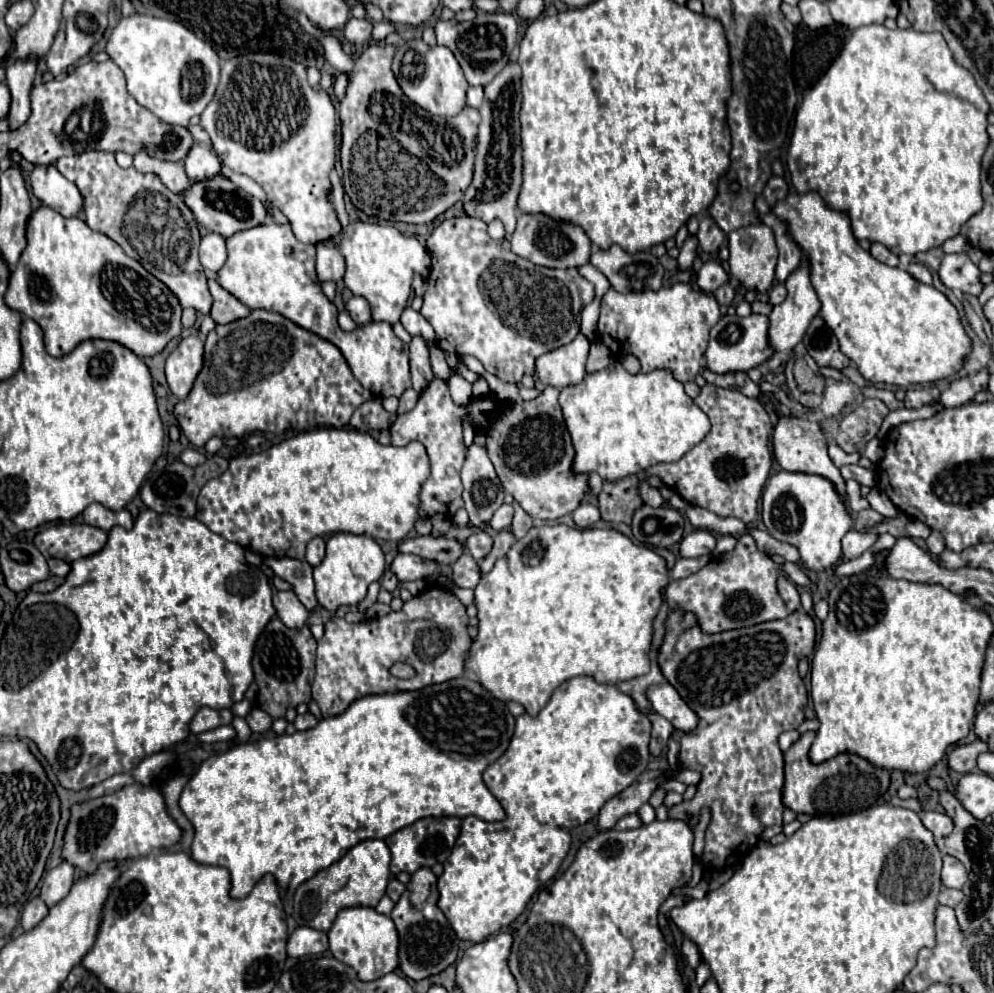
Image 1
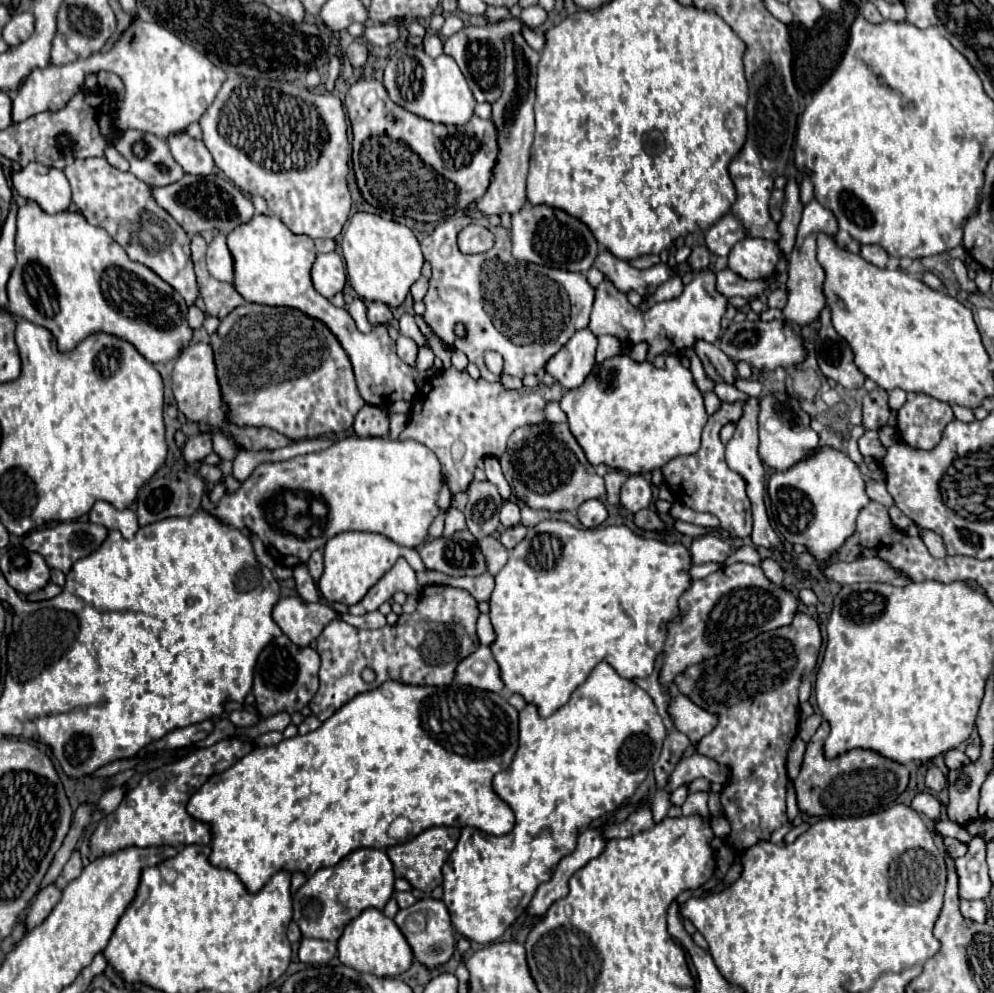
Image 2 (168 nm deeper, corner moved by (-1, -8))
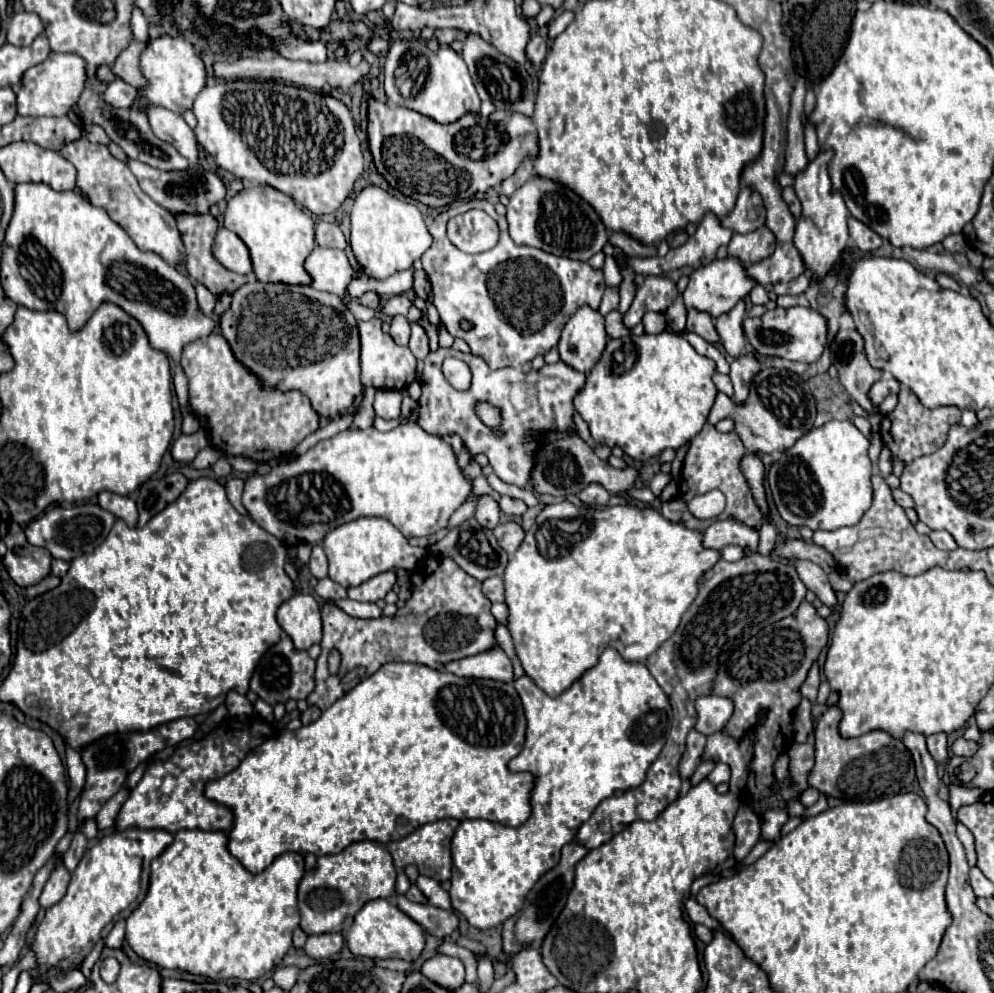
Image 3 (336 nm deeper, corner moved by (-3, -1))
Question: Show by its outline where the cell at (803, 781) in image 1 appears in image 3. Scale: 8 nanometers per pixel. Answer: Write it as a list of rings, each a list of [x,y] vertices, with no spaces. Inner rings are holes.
[[[833,706],[819,716],[815,728],[815,768],[809,774],[809,784],[819,792],[841,800],[871,802],[899,794],[915,780],[915,766],[903,740],[885,730],[873,730],[859,738],[843,738],[839,734],[841,708]],[[843,752],[843,762],[841,762]],[[857,758],[857,766],[855,766]]]

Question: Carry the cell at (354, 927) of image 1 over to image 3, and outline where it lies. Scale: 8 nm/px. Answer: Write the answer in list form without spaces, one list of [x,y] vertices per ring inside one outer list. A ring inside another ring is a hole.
[[[385,898],[369,900],[355,914],[355,922],[351,924],[351,928],[347,932],[343,932],[343,936],[345,936],[345,942],[347,942],[349,950],[355,956],[365,956],[365,958],[415,960],[425,948],[425,932],[423,932],[423,928]]]

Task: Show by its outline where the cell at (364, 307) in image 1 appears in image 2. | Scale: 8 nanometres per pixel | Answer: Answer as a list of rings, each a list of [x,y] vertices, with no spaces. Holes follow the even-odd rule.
[[[367,303],[367,319],[371,321],[371,325],[381,325],[381,323],[389,323],[393,319],[391,309],[385,303]]]

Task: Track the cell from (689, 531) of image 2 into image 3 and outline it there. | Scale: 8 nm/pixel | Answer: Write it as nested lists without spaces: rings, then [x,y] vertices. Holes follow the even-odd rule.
[[[705,424],[703,430],[691,440],[691,448],[687,452],[687,460],[683,464],[683,476],[679,482],[679,495],[669,501],[662,502],[662,515],[672,522],[681,522],[687,528],[692,527],[691,529],[703,531],[705,529],[703,526],[706,524],[692,516],[688,511],[687,501],[699,496],[699,494],[705,494],[709,490],[719,488],[727,498],[727,510],[721,514],[721,518],[735,516],[737,520],[745,522],[747,526],[759,526],[759,522],[763,520],[763,514],[761,514],[761,508],[757,506],[757,502],[749,490],[747,478],[743,476],[743,470],[739,466],[743,456],[745,456],[745,450],[743,450],[743,444],[737,438],[737,434],[721,434],[711,424]]]

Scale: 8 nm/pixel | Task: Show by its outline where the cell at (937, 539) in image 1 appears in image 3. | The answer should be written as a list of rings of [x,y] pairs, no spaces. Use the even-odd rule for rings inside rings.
[[[941,530],[941,532],[931,532],[931,542],[937,546],[937,548],[941,548],[941,550],[955,550],[957,548],[957,542],[953,540],[953,536],[949,534],[949,532],[945,532],[945,530]]]

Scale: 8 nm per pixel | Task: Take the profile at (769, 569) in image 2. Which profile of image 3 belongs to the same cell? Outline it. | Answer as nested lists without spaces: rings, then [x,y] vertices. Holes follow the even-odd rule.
[[[767,520],[761,524],[761,528],[759,528],[759,534],[761,534],[759,552],[761,552],[761,554],[769,554],[769,552],[773,550],[773,546],[775,546],[775,542],[777,542],[779,534],[777,534],[775,526],[773,526],[771,522],[767,522]]]

